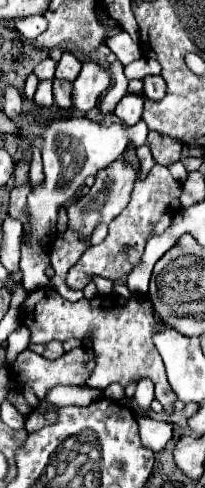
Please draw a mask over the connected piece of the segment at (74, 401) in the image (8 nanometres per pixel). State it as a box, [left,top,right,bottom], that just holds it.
[47,387,103,407]

